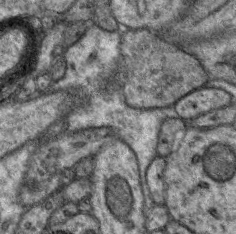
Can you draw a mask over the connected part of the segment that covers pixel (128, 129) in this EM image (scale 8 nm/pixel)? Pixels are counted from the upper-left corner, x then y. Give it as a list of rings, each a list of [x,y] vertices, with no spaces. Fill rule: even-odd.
[[[89,23],[84,35],[65,49],[63,56],[66,61],[66,72],[61,79],[52,83],[48,91],[73,92],[78,97],[78,105],[54,124],[65,124],[65,130],[69,132],[109,127],[134,151],[144,196],[144,213],[147,217],[155,205],[147,184],[147,169],[158,155],[157,144],[161,124],[167,118],[178,115],[173,106],[137,109],[127,105],[122,87],[120,44],[119,31],[106,31],[95,23]]]

